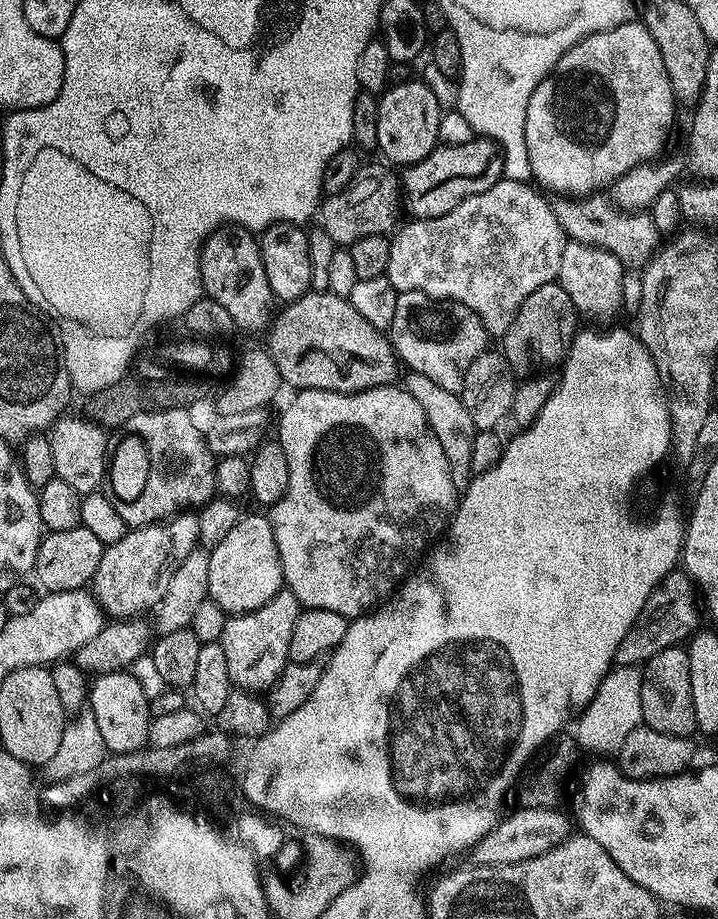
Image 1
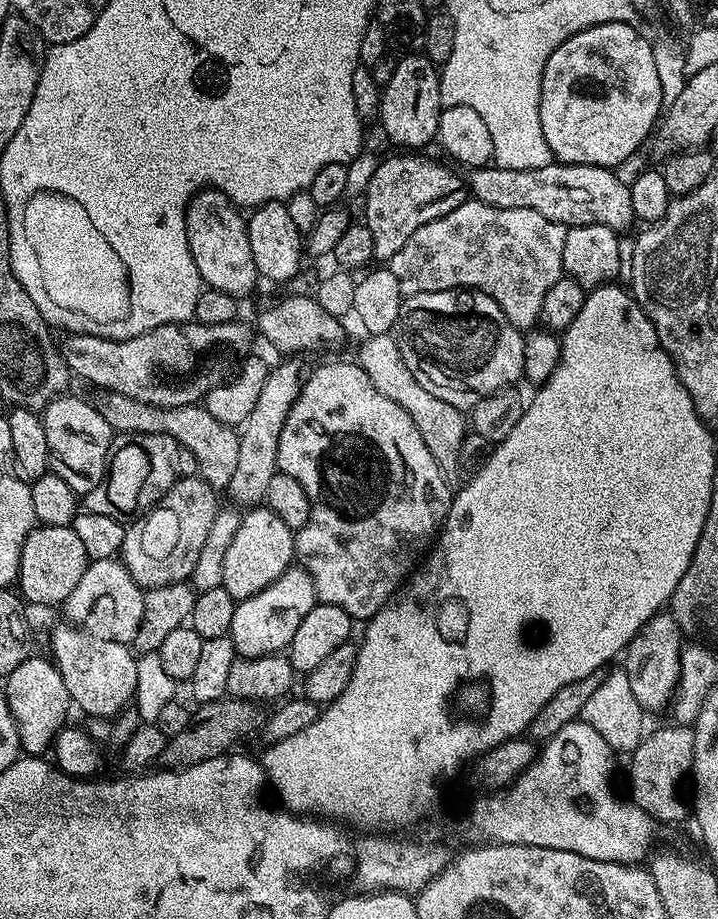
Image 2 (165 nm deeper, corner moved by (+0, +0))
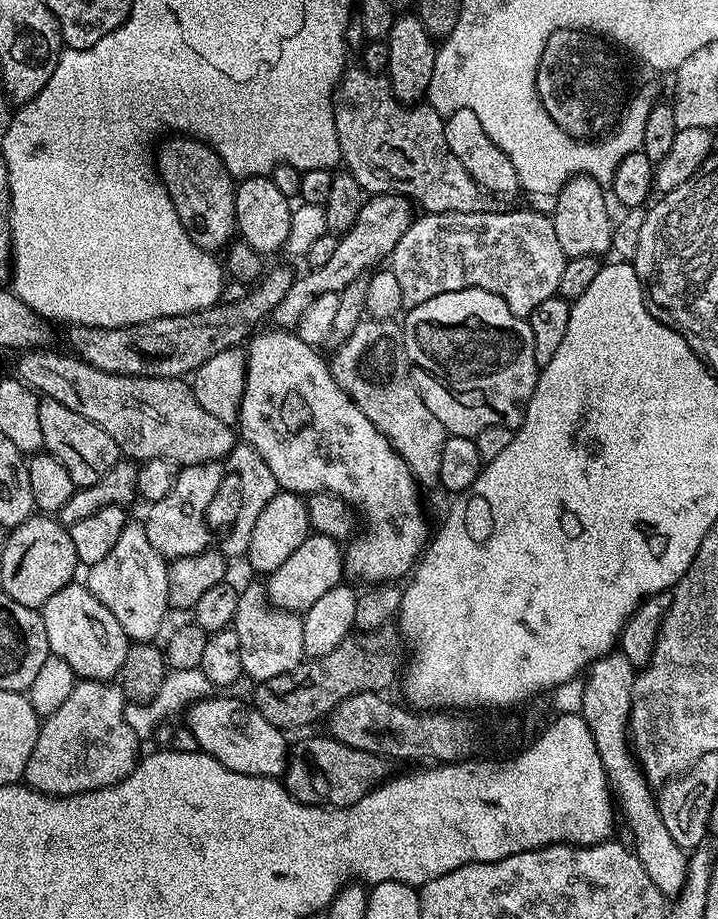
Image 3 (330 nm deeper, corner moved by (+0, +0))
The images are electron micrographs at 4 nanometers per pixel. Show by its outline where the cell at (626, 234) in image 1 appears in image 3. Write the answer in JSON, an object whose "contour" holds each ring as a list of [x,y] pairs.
{"contour":[[[363,66],[349,67],[341,76],[336,84],[336,92],[332,96],[332,109],[334,110],[334,130],[338,134],[338,146],[340,147],[340,158],[343,167],[351,174],[358,186],[364,188],[368,194],[387,194],[390,196],[404,196],[411,200],[417,209],[429,212],[483,212],[489,207],[489,197],[476,185],[474,180],[466,174],[466,168],[462,166],[462,162],[458,162],[458,158],[454,158],[454,154],[450,150],[450,146],[446,142],[446,130],[444,129],[445,117],[438,114],[438,110],[434,110],[426,102],[417,102],[414,104],[404,104],[392,92],[392,87],[388,84],[387,75],[377,74],[375,72],[367,72]]]}

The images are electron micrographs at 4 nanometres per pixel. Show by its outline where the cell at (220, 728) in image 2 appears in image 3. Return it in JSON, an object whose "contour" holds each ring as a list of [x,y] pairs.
{"contour":[[[385,626],[373,632],[356,632],[347,636],[330,654],[305,658],[298,667],[286,674],[278,674],[278,678],[259,681],[255,685],[256,700],[254,707],[260,711],[262,718],[270,722],[276,728],[289,730],[288,728],[304,728],[315,720],[322,721],[339,706],[344,699],[359,692],[372,691],[383,693],[392,683],[397,683],[398,673],[402,668],[402,661],[406,656],[406,648],[402,643],[402,637],[395,627]]]}

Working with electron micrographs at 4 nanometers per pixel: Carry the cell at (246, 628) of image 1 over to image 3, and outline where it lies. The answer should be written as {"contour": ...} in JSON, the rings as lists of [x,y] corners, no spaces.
{"contour":[[[309,534],[302,546],[298,546],[298,550],[294,550],[294,554],[290,554],[290,558],[286,558],[282,566],[278,566],[278,570],[270,573],[266,580],[266,591],[272,607],[303,614],[310,606],[314,606],[314,602],[318,602],[318,598],[322,598],[322,594],[326,594],[326,590],[334,590],[334,586],[338,586],[344,579],[344,548],[341,541],[329,536]]]}

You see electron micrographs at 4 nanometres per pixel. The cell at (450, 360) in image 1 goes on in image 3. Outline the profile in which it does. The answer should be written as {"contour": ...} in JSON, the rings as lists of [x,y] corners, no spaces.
{"contour":[[[477,288],[454,290],[450,294],[438,294],[438,298],[430,298],[430,302],[422,302],[422,306],[407,309],[406,315],[408,317],[402,320],[404,355],[409,365],[411,365],[410,375],[412,382],[415,391],[419,392],[421,398],[426,402],[430,414],[434,414],[434,418],[438,418],[438,422],[442,422],[445,433],[475,438],[479,432],[486,430],[490,426],[503,424],[504,427],[513,430],[519,428],[524,420],[526,406],[534,394],[534,386],[538,375],[536,359],[534,358],[534,334],[530,334],[527,319],[514,314],[514,310],[510,310],[510,306],[506,306],[506,302],[502,298],[498,298],[498,294],[490,294],[490,290],[478,290]]]}

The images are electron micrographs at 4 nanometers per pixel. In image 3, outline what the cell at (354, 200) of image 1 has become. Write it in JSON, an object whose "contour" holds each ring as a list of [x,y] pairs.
{"contour":[[[269,267],[258,283],[239,302],[225,304],[217,302],[197,312],[187,312],[166,318],[154,318],[150,322],[122,326],[121,328],[91,328],[81,324],[69,327],[68,344],[73,353],[85,360],[90,366],[98,370],[106,370],[110,374],[123,376],[153,376],[154,378],[174,378],[175,380],[187,377],[202,366],[202,362],[210,362],[214,354],[222,354],[222,350],[241,347],[253,335],[256,323],[260,319],[271,317],[274,306],[286,298],[286,290],[290,290],[294,272],[288,268]]]}

